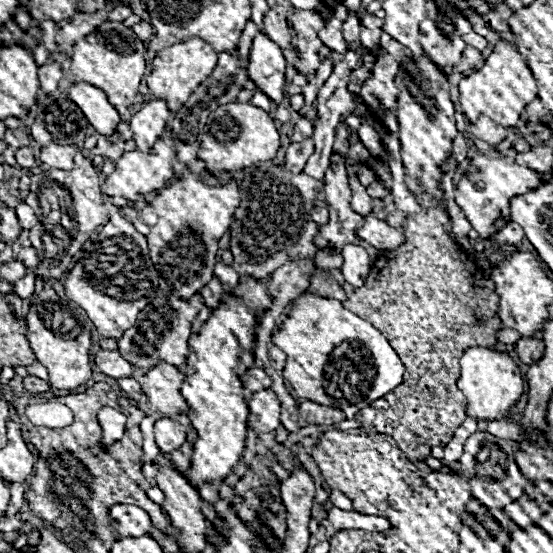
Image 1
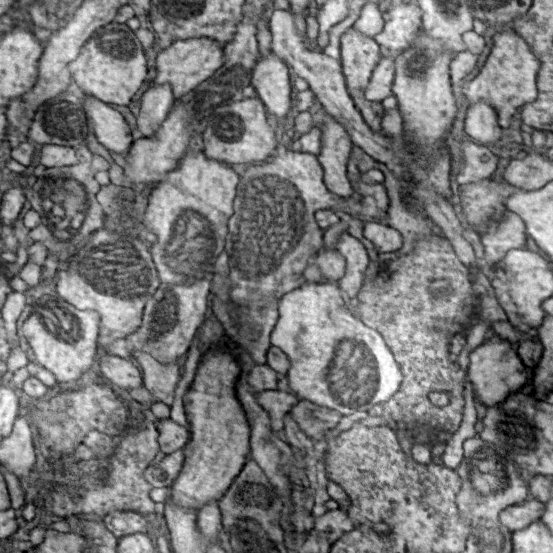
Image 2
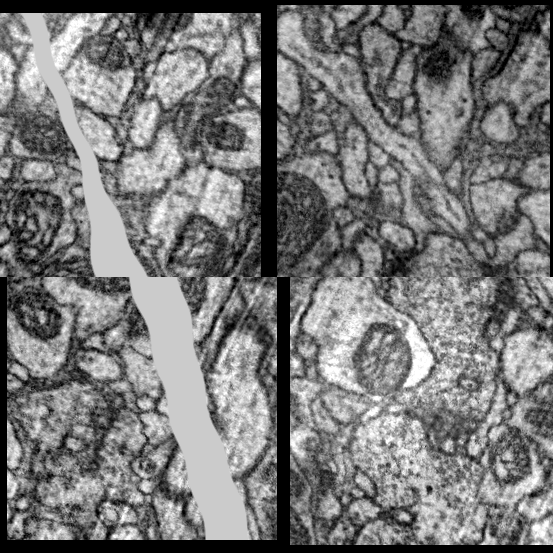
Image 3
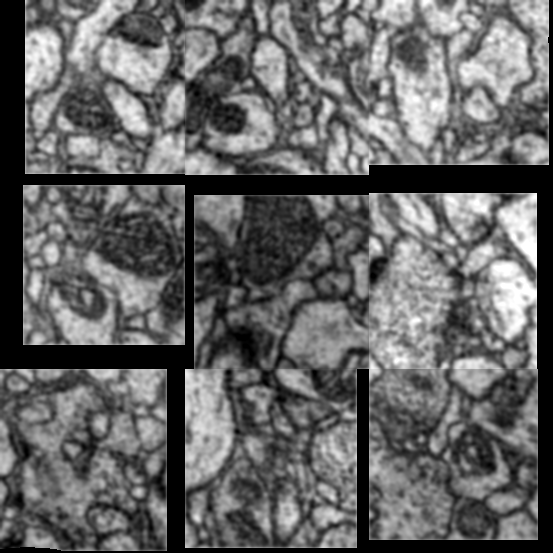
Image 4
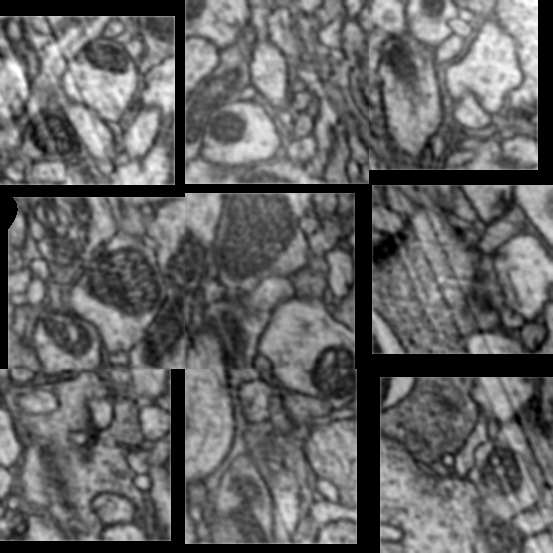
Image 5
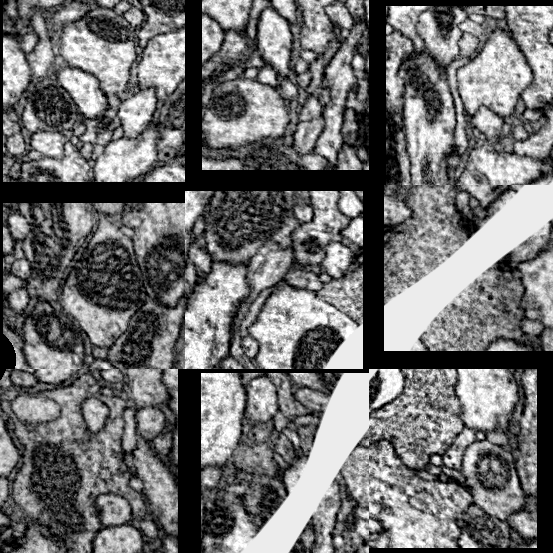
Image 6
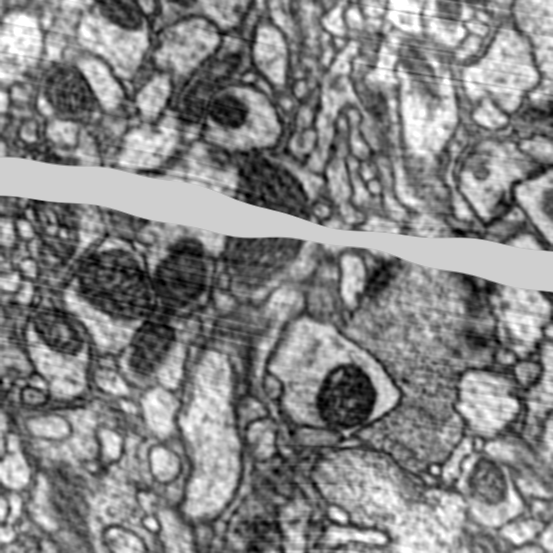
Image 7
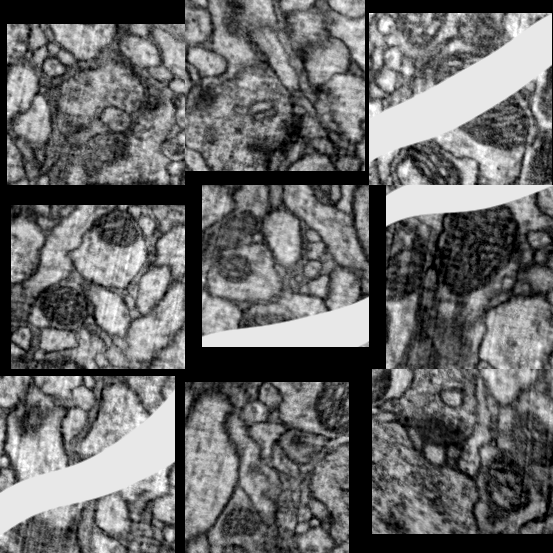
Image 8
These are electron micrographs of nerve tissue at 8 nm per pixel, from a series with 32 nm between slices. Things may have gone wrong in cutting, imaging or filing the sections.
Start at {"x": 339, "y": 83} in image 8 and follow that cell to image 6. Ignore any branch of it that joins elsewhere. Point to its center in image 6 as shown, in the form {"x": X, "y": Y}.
{"x": 552, "y": 287}

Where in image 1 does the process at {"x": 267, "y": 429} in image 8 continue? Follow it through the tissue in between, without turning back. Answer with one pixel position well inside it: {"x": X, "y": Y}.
{"x": 264, "y": 411}

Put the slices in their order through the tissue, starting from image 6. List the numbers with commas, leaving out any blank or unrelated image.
6, 1, 7, 5, 4, 3, 2, 8

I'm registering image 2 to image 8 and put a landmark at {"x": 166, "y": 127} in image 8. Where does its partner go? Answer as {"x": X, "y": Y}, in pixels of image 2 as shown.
{"x": 149, "y": 452}

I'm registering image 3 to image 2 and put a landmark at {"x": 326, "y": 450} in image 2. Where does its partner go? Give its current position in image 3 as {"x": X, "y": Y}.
{"x": 354, "y": 437}

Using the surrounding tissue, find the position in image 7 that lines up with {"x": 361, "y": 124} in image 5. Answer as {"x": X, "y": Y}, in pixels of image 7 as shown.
{"x": 362, "y": 117}

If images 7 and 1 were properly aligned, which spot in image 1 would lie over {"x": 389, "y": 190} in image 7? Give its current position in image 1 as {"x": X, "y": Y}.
{"x": 388, "y": 194}

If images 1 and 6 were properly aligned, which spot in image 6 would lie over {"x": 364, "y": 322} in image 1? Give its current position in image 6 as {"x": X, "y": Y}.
{"x": 338, "y": 310}

